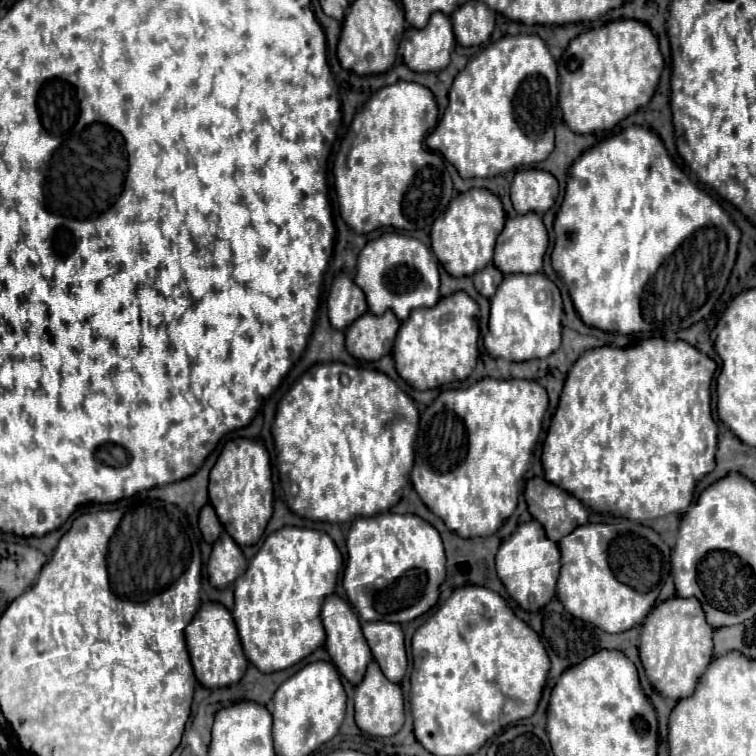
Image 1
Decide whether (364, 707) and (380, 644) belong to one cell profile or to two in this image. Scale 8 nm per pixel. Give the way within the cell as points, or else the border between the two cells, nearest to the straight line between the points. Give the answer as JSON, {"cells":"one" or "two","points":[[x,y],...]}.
{"cells":"two","points":[[373,659],[378,663],[378,666],[381,668],[381,671],[384,672],[385,677],[389,679],[390,682],[401,684]]}

